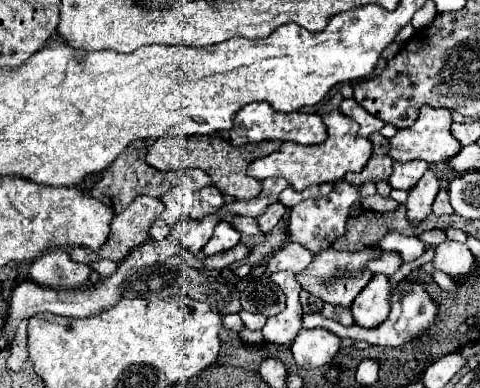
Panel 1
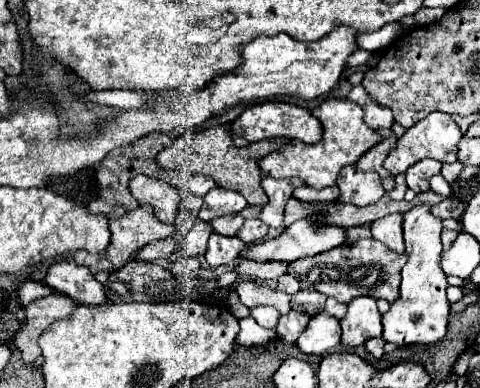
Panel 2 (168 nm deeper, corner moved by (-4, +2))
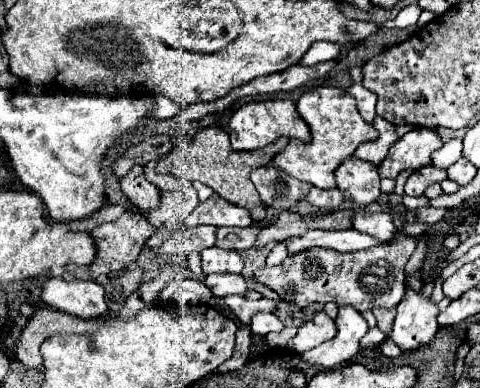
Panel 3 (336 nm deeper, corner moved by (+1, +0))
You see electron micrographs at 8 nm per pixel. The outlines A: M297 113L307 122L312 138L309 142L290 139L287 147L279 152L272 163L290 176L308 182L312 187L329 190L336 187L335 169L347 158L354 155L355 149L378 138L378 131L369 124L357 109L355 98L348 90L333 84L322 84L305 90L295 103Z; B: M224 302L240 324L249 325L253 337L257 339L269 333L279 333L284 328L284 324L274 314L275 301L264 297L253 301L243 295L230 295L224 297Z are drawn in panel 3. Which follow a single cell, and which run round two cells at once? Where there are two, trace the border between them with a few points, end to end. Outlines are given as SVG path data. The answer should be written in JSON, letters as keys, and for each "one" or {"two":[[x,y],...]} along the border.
{"A":"one","B":{"two":[[273,313],[259,311],[249,320],[249,324]]}}

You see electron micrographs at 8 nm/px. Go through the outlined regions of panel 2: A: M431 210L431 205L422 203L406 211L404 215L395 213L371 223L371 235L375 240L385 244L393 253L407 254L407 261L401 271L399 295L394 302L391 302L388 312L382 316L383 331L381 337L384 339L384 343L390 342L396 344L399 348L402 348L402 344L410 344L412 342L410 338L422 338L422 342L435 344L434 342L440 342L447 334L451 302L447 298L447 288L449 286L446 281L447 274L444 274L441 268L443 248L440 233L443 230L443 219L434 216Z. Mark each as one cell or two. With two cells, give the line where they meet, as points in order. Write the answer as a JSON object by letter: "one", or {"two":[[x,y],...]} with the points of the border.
{"A":{"two":[[403,215],[402,235],[405,252]]}}

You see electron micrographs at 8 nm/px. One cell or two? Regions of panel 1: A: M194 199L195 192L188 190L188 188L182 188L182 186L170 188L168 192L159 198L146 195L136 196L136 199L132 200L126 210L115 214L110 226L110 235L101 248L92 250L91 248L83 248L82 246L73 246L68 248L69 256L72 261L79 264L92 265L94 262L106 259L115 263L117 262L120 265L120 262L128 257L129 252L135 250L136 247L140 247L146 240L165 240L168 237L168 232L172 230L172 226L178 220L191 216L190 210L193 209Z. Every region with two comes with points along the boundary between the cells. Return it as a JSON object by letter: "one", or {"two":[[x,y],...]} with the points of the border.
{"A":{"two":[[159,197],[163,203],[163,209],[150,226],[148,233],[151,238]]}}

